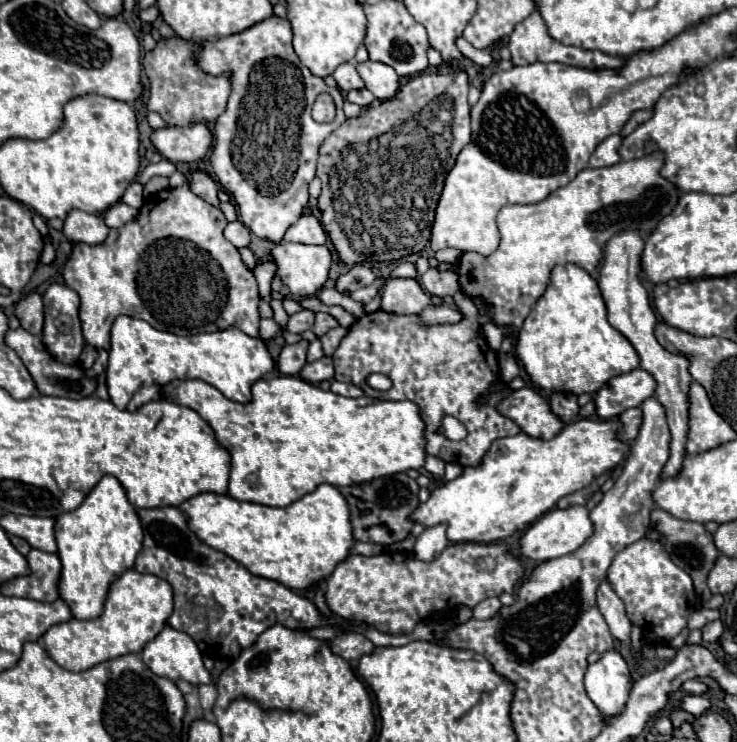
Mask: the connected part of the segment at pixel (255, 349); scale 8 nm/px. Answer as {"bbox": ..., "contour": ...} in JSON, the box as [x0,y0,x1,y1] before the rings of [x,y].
{"bbox":[106,315,274,411],"contour":[[[120,315],[112,325],[110,343],[106,383],[110,401],[122,411],[136,411],[150,401],[160,401],[162,387],[174,379],[202,379],[228,399],[246,405],[252,399],[252,385],[274,369],[274,359],[264,341],[248,337],[234,327],[216,333],[178,337],[156,331],[146,321]]]}

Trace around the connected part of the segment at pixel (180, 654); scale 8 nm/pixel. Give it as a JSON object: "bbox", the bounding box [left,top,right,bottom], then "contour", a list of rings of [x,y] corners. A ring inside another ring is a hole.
{"bbox":[142,625,212,685],"contour":[[[168,625],[154,641],[144,647],[142,661],[156,675],[172,681],[184,679],[192,685],[212,683],[194,639]]]}

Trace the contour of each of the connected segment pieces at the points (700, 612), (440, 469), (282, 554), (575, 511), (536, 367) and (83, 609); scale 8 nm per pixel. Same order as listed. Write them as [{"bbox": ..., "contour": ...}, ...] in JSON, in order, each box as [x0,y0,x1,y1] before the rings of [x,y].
[{"bbox":[687,607,720,631],"contour":[[[702,607],[700,609],[696,609],[696,611],[690,615],[687,628],[690,631],[702,629],[706,623],[715,621],[716,619],[720,619],[720,612],[718,610]]]},{"bbox":[424,455,444,479],"contour":[[[428,455],[428,457],[426,457],[426,465],[424,465],[424,467],[426,467],[430,473],[438,475],[440,479],[444,479],[444,461],[442,461],[442,459]]]},{"bbox":[180,485,354,589],"contour":[[[320,485],[314,493],[304,495],[296,503],[288,505],[286,509],[236,501],[228,495],[216,493],[200,493],[180,505],[190,529],[210,547],[230,555],[238,563],[242,563],[250,573],[258,577],[266,577],[278,581],[290,589],[310,589],[314,583],[326,579],[338,563],[342,563],[354,545],[354,537],[350,531],[350,507],[344,495],[334,485]]]},{"bbox":[520,505,594,561],"contour":[[[574,505],[568,509],[554,509],[528,527],[526,535],[520,539],[520,551],[528,559],[548,561],[576,551],[592,533],[594,533],[594,525],[590,521],[590,511],[586,507]]]},{"bbox":[516,263,640,395],"contour":[[[574,263],[554,267],[546,293],[540,297],[536,307],[530,311],[530,315],[526,317],[522,329],[516,337],[516,357],[524,365],[530,379],[540,389],[568,391],[574,395],[580,395],[580,393],[594,395],[612,377],[634,371],[640,365],[640,357],[638,357],[636,349],[632,347],[632,343],[608,323],[606,303],[602,299],[598,281]]]},{"bbox":[56,475,144,619],"contour":[[[104,475],[72,513],[56,519],[58,557],[62,561],[60,597],[70,605],[76,619],[96,619],[104,611],[110,585],[128,569],[142,549],[144,531],[136,507],[128,501],[122,483]]]}]

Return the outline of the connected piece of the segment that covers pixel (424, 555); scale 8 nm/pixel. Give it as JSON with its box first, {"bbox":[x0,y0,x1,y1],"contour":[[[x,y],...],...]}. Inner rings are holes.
{"bbox":[414,525,448,561],"contour":[[[434,525],[424,529],[414,545],[414,555],[422,561],[432,561],[434,557],[438,557],[446,547],[448,547],[448,537],[446,537],[446,525]]]}

